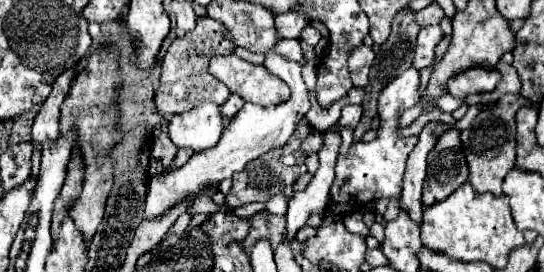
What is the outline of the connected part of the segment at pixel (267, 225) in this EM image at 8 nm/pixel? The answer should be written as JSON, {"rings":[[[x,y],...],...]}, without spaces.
{"rings":[[[266,210],[256,212],[252,216],[252,226],[248,236],[244,238],[244,242],[240,242],[240,246],[244,246],[244,252],[250,256],[252,246],[260,240],[268,240],[272,244],[272,250],[276,250],[280,240],[284,240],[284,220],[286,220],[284,216],[272,216]]]}

